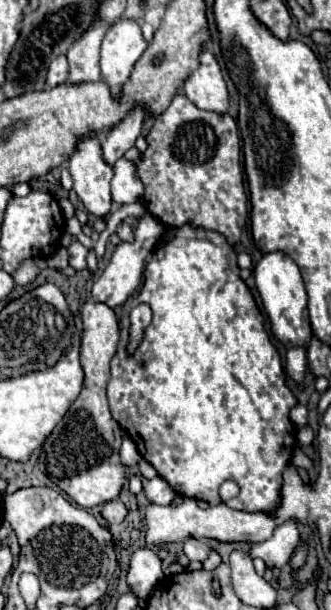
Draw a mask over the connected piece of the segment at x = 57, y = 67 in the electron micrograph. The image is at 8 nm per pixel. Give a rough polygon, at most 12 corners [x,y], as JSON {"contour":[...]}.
{"contour":[[57,56],[47,72],[47,86],[67,82],[65,56]]}

